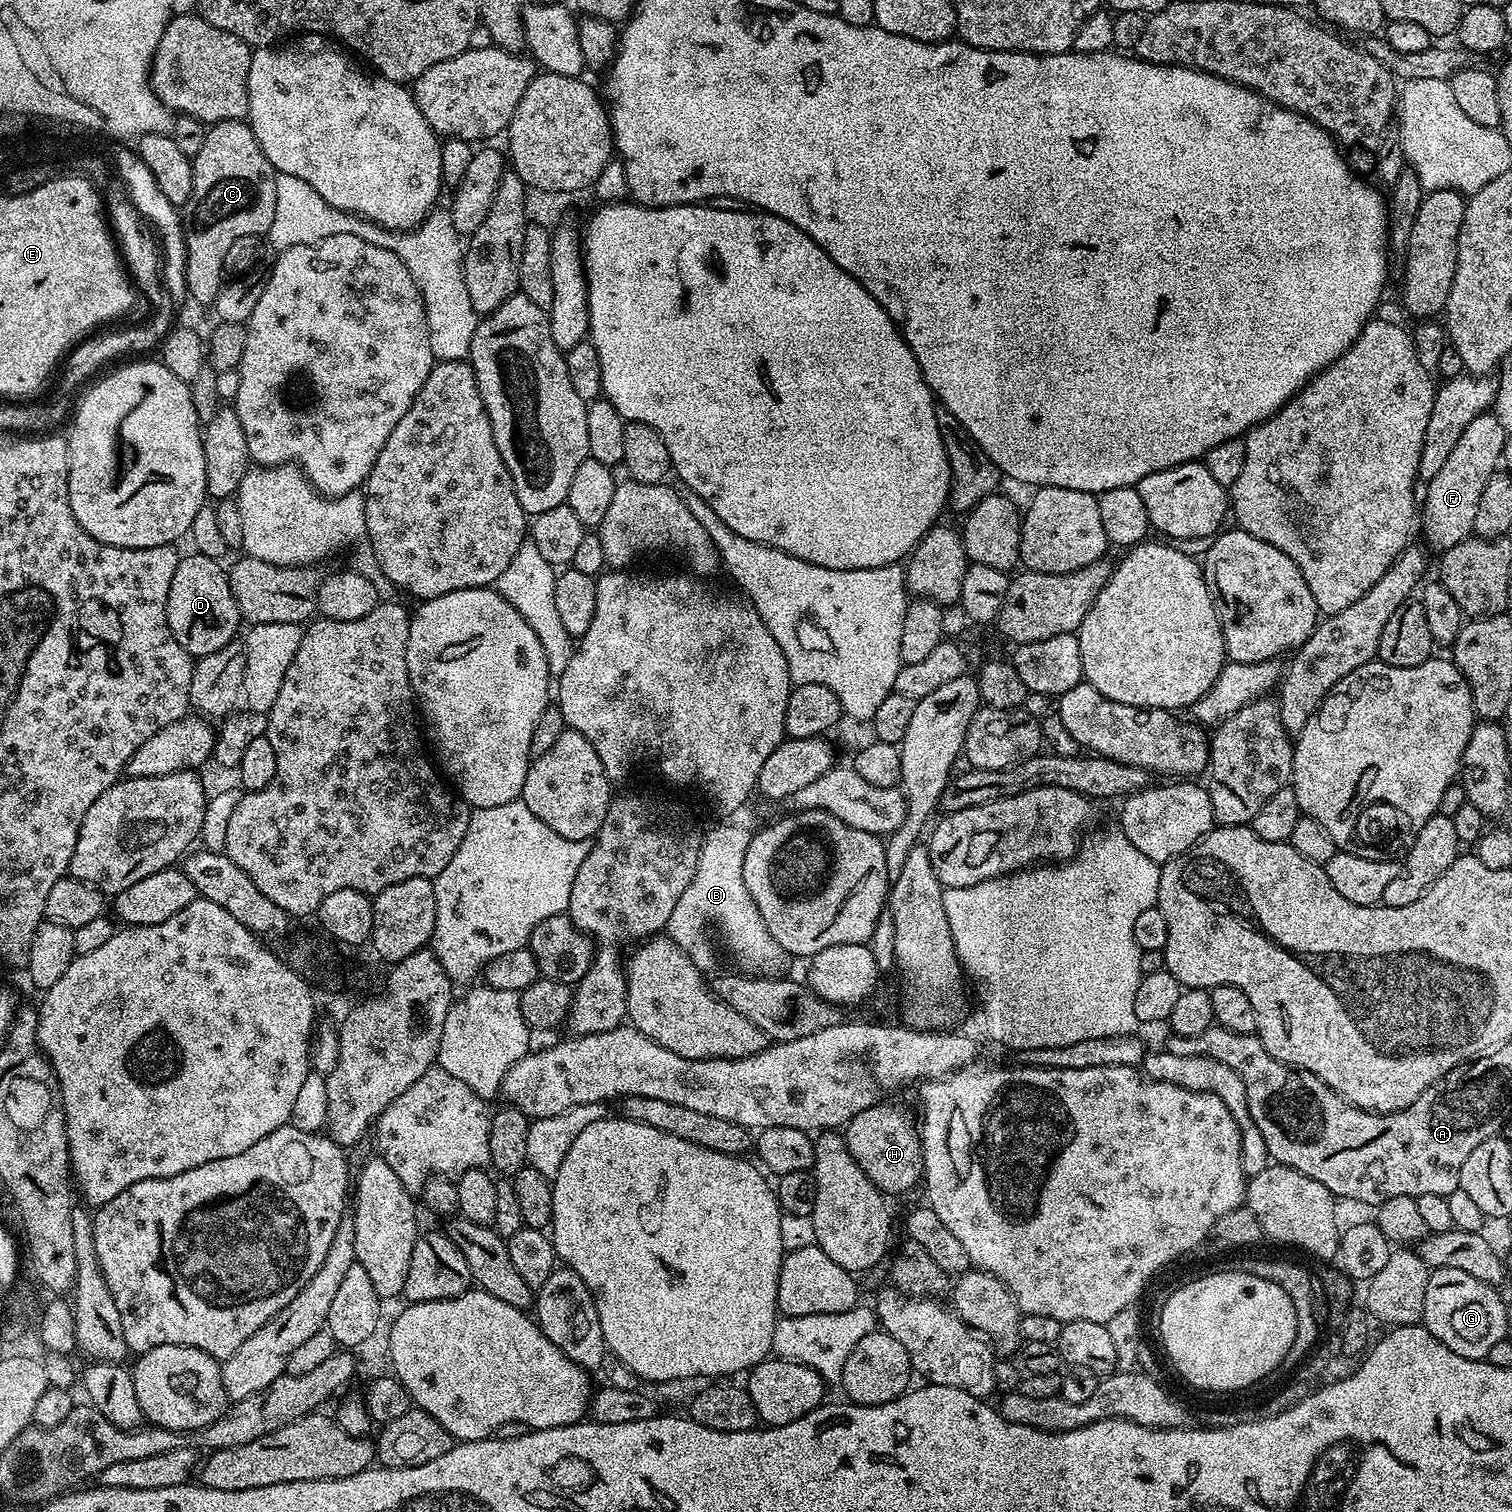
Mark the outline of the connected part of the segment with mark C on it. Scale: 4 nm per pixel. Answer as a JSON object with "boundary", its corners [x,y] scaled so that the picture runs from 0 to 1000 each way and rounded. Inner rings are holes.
{"boundary":[[[150,79],[140,83],[136,89],[136,93],[130,103],[127,104],[128,123],[124,133],[120,136],[120,147],[123,160],[123,189],[125,196],[132,201],[142,202],[146,188],[149,185],[148,175],[151,174],[151,166],[157,157],[174,157],[181,147],[181,134],[184,134],[183,110],[176,104],[167,83],[161,79]]]}

